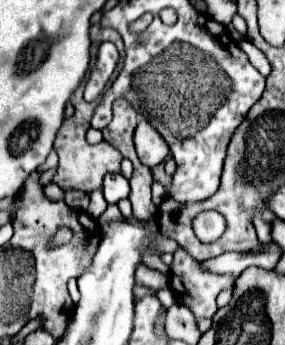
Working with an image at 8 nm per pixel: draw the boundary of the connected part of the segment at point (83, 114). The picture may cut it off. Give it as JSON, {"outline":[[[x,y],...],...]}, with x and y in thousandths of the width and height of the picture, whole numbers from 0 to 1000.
{"outline":[[[256,275],[249,299],[263,310],[263,333],[249,345],[228,345],[200,403],[193,403],[193,438],[207,449],[207,484],[200,501],[186,513],[186,530],[207,536],[221,554],[291,554],[291,559],[319,559],[326,548],[354,548],[354,525],[368,501],[411,501],[418,496],[418,472],[425,472],[425,443],[411,432],[396,432],[382,414],[340,414],[340,420],[312,420],[298,403],[305,374],[319,368],[312,351],[326,339],[326,304],[312,304],[291,275]]]}

